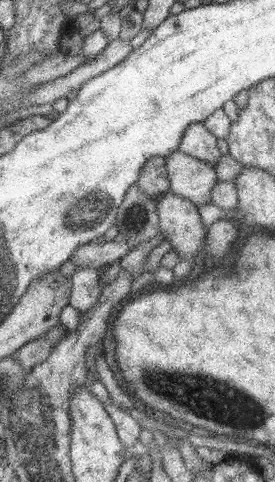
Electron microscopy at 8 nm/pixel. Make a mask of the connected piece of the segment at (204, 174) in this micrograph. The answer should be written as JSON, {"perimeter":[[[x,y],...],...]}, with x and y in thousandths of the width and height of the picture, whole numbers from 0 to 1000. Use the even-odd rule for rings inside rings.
{"perimeter":[[[651,311],[596,326],[615,394],[716,429],[760,421],[764,396],[793,376],[778,344]]]}

